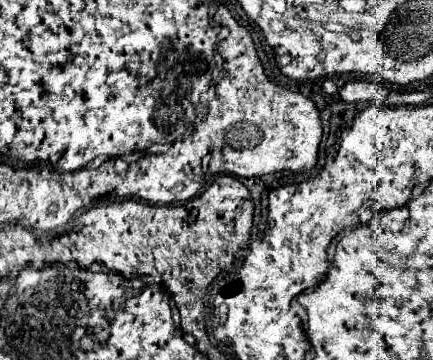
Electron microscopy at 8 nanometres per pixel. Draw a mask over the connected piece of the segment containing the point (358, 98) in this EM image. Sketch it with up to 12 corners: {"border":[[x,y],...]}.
{"border":[[347,82],[339,92],[343,102],[387,102],[383,84]]}

